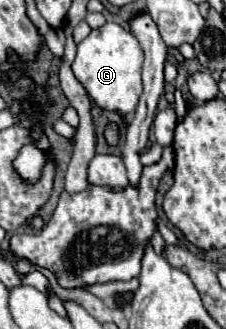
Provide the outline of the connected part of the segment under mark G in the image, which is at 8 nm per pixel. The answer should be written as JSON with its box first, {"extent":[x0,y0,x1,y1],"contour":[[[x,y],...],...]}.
{"extent":[71,23,145,113],"contour":[[[105,23],[103,27],[93,29],[77,45],[77,57],[71,69],[99,109],[133,113],[139,101],[139,93],[143,91],[141,87],[143,57],[145,57],[143,49],[131,31],[125,31],[117,23]]]}

